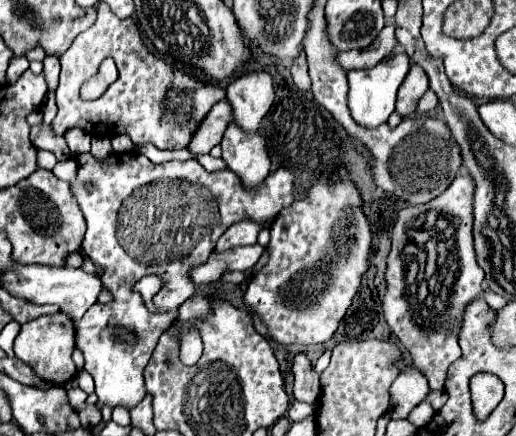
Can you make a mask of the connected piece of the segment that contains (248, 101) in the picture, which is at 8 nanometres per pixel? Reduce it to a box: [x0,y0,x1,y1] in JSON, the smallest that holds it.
[227,70,275,132]

